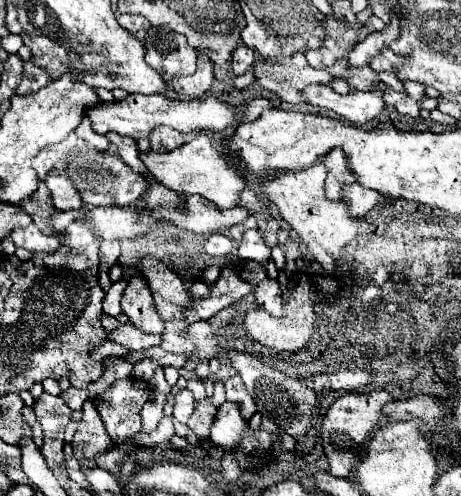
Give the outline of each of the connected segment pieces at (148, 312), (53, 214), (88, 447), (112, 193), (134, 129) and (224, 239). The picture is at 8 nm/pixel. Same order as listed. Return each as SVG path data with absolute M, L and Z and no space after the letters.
M140 276L130 278L120 304L122 304L122 314L128 316L130 324L134 324L146 334L162 334L164 320L154 308L154 298L144 278Z
M40 181L38 188L30 200L24 200L20 204L20 208L26 212L29 212L31 223L38 224L38 230L46 236L56 236L60 238L61 243L66 239L66 228L60 232L60 230L54 230L52 224L58 220L58 216L62 211L56 210L50 196L50 191L43 181Z
M88 398L84 402L82 408L82 420L78 422L78 430L74 434L72 440L72 450L76 460L80 462L80 466L84 468L94 468L94 456L108 452L112 448L112 438L108 438L108 432L104 430L104 424L100 422L100 414L92 402L92 398Z
M74 132L66 136L62 142L40 150L40 154L34 158L34 170L40 180L44 180L50 172L68 174L76 190L80 190L82 202L92 206L132 206L134 202L138 202L138 198L142 198L142 194L150 186L144 174L134 172L118 154L96 150L94 146L78 138Z
M130 94L124 100L114 100L114 102L100 102L96 106L90 106L84 110L84 116L90 118L94 132L106 134L106 132L118 132L122 136L130 138L148 138L150 132L156 126L170 126L176 128L182 134L188 134L192 130L224 130L232 122L252 122L256 120L264 110L272 108L272 102L266 98L256 98L250 100L244 108L234 108L230 106L222 96L208 96L204 100L188 100L188 102L178 102L178 100L168 100L166 96L154 94L154 96L144 96L144 94Z
M212 234L206 240L206 246L204 248L206 248L206 252L210 256L220 256L220 254L232 250L232 240L228 236L224 236L224 234Z

